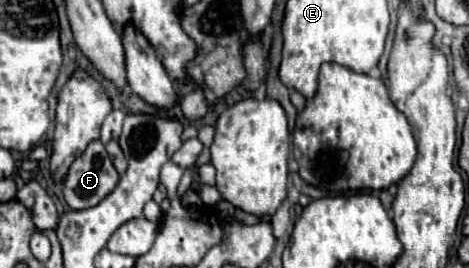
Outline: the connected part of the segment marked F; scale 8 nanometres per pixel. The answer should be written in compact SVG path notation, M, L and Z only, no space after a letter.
M93 140L83 154L75 158L65 180L63 194L71 210L97 206L119 182L119 174L101 140Z

